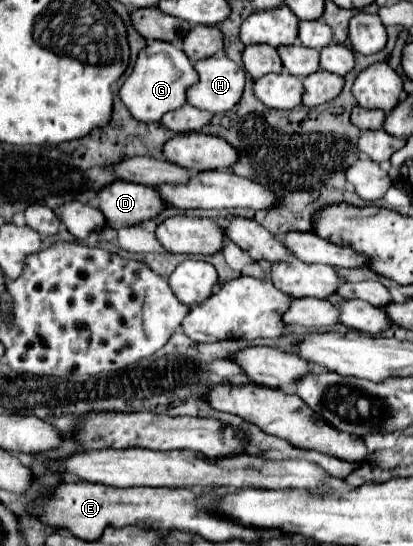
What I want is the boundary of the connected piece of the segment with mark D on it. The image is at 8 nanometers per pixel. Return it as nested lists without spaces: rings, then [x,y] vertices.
[[[116,181],[112,183],[112,187],[104,187],[98,201],[100,211],[104,213],[112,229],[132,227],[142,221],[154,219],[168,207],[156,187],[128,181]]]

